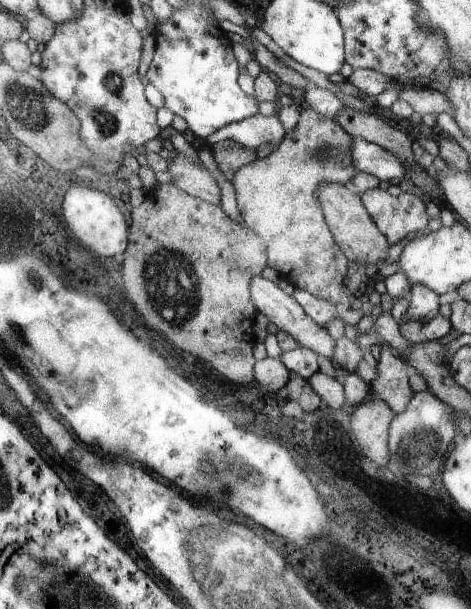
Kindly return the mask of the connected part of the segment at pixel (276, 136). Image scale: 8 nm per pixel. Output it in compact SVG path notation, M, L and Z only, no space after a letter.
M258 113L244 121L223 126L207 136L205 142L213 146L220 141L234 141L251 149L273 143L276 147L284 140L287 132L277 114L267 117Z

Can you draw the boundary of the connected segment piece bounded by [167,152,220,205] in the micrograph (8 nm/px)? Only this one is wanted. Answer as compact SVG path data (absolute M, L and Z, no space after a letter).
M176 152L168 161L172 183L194 198L220 205L220 187L204 165L192 157Z

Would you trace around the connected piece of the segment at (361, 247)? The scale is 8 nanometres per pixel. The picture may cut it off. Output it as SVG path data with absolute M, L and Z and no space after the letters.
M324 183L321 184L321 189L317 190L317 194L320 195L321 206L324 209L329 229L350 262L355 262L359 267L365 268L370 264L386 262L391 243L381 233L381 229L373 221L369 211L365 209L358 192L339 183Z

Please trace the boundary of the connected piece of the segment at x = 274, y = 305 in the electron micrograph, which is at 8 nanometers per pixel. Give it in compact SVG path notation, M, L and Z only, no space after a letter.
M258 275L251 282L252 299L258 307L258 312L268 317L268 320L274 324L280 331L286 331L300 343L300 347L311 350L316 354L322 354L329 359L333 355L336 341L328 333L328 329L314 322L303 310L303 308L292 298L284 293L277 284L264 279Z

